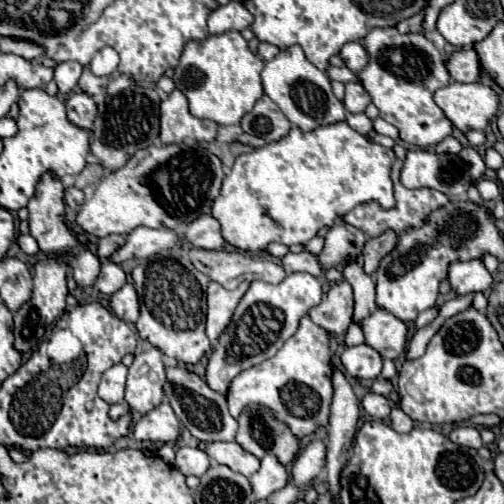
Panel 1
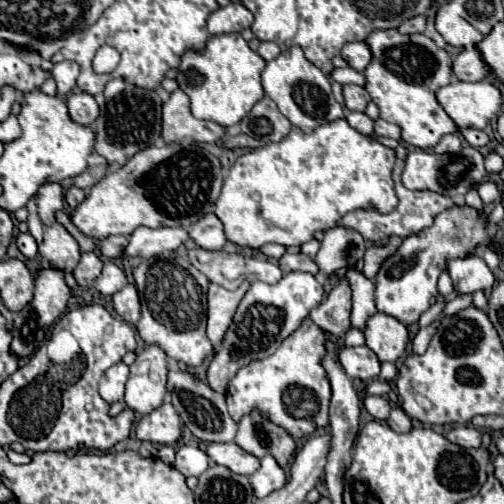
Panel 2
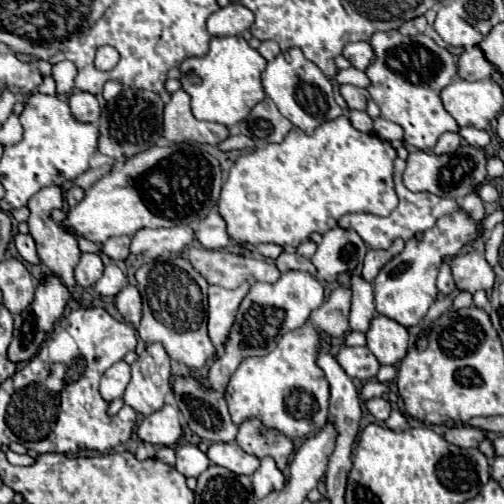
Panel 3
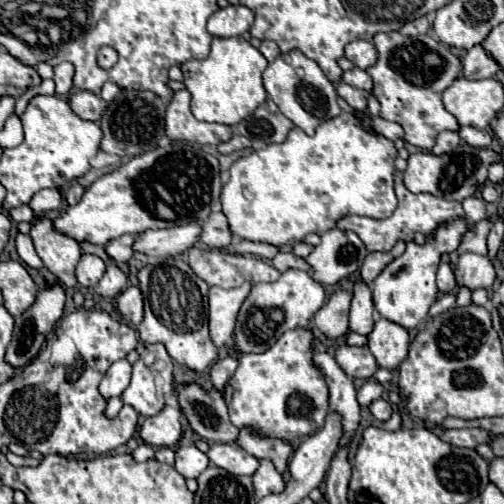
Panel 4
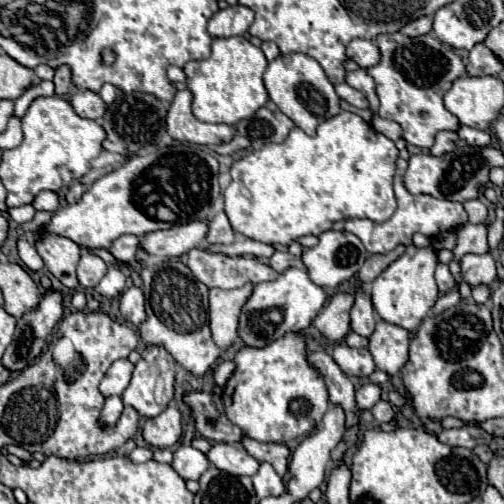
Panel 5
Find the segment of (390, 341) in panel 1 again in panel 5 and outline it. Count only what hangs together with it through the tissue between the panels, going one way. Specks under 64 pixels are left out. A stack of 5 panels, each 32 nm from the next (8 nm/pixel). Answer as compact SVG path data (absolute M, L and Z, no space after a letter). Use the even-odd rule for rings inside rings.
M378 320L376 330L368 340L370 340L368 348L374 356L376 366L388 372L390 376L398 374L404 362L408 360L408 342L410 342L408 330L390 324L386 320Z

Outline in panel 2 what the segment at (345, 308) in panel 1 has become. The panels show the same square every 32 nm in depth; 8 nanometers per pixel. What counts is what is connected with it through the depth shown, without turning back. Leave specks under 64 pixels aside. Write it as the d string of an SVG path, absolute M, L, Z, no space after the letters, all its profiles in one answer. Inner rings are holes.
M340 280L328 296L310 312L310 320L324 332L342 336L350 328L352 314L352 290L346 280Z

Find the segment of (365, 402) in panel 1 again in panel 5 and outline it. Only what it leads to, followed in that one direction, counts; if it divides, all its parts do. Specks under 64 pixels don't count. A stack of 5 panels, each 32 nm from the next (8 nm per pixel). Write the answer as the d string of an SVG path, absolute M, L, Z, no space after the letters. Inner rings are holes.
M386 400L376 402L370 412L372 412L372 416L374 416L378 422L388 422L388 420L394 418L394 410L392 410L390 402L386 402Z

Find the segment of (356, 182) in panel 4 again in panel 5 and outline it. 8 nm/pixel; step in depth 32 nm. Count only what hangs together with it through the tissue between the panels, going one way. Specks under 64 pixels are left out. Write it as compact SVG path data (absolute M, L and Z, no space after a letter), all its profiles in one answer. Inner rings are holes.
M340 112L318 126L316 136L306 136L300 128L292 128L288 138L280 144L266 144L230 168L232 182L224 190L224 212L236 234L266 244L290 244L306 234L322 234L334 222L346 218L370 218L376 222L388 220L396 210L396 196L392 178L396 170L398 148L394 142L364 122L358 114Z

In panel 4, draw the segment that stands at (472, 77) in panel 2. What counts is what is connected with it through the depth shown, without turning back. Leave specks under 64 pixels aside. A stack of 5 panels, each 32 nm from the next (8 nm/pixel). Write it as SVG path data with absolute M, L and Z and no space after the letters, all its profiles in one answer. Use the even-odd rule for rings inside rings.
M482 46L470 48L460 62L462 62L462 76L468 80L492 78L500 70L500 66L484 52Z

